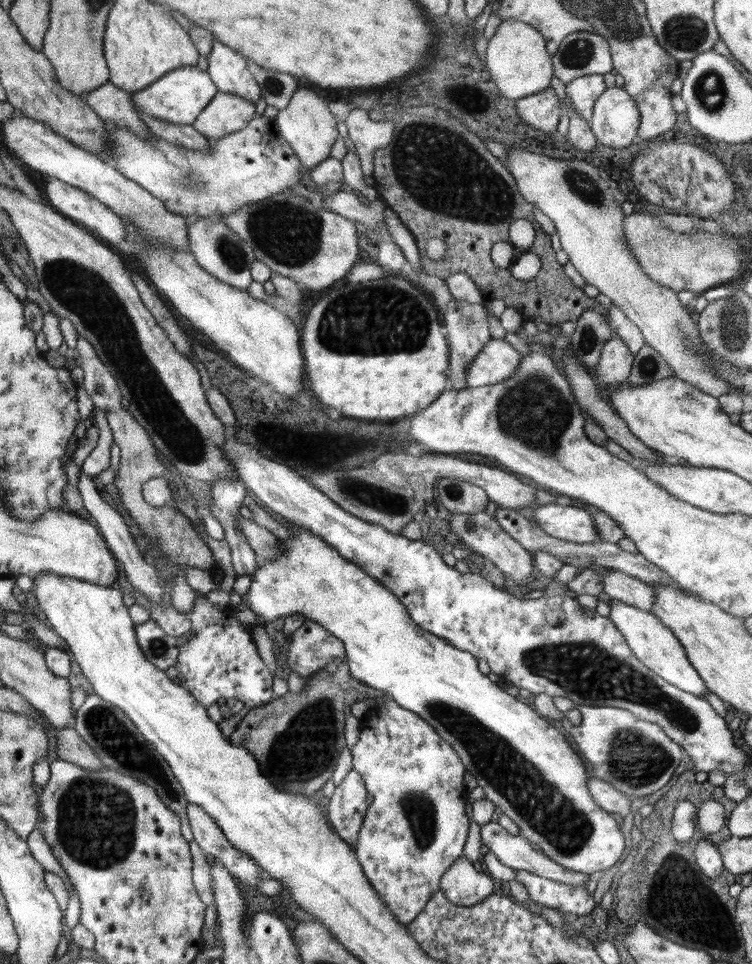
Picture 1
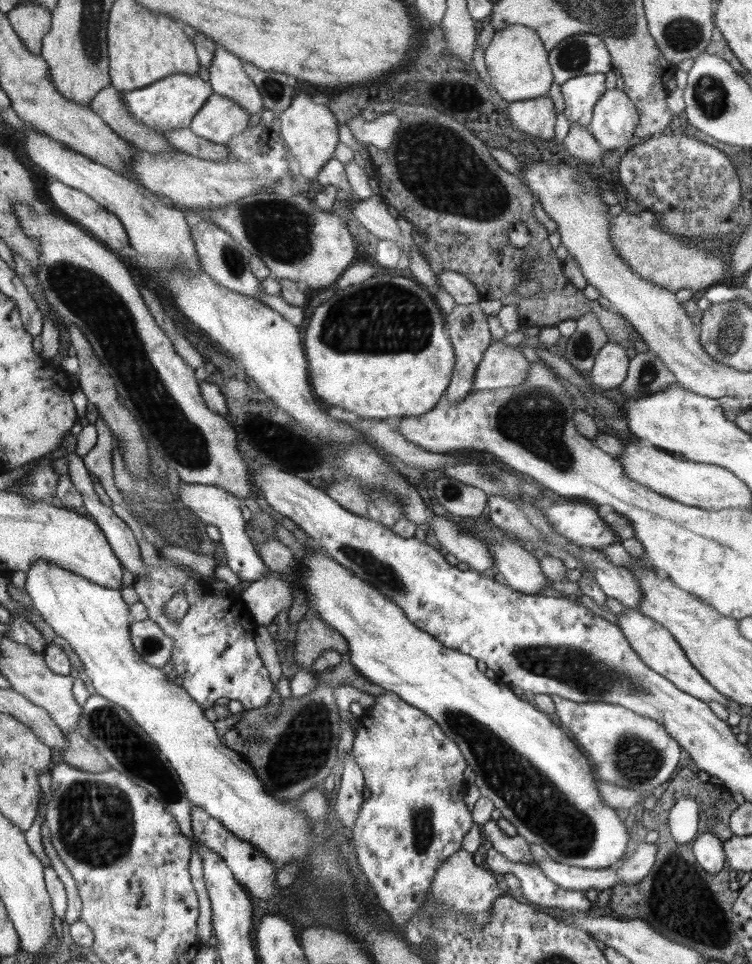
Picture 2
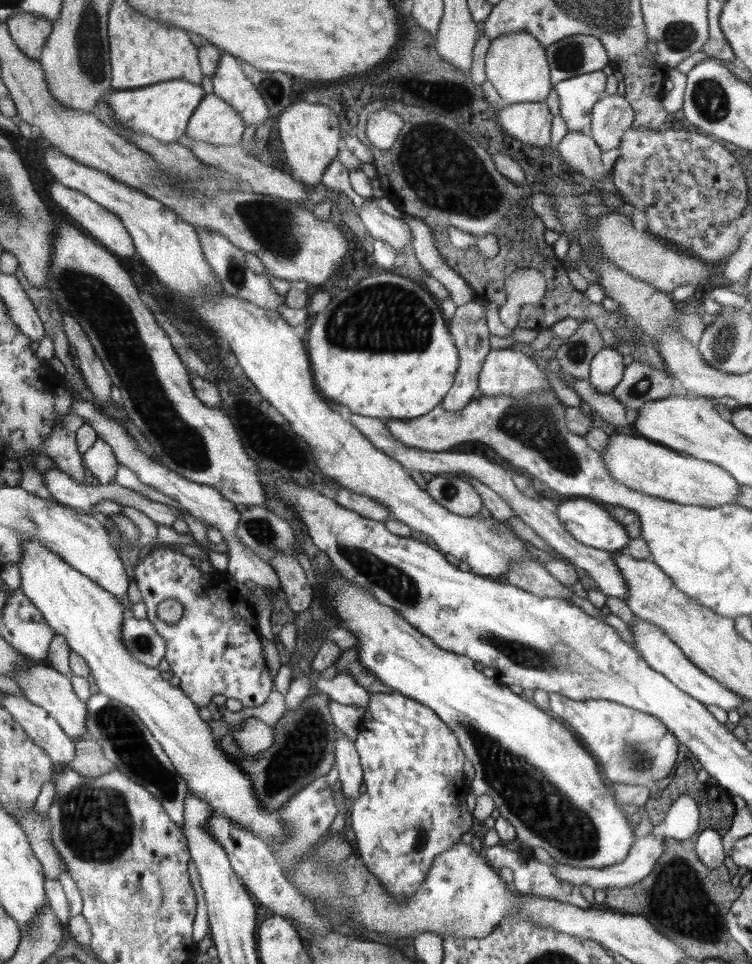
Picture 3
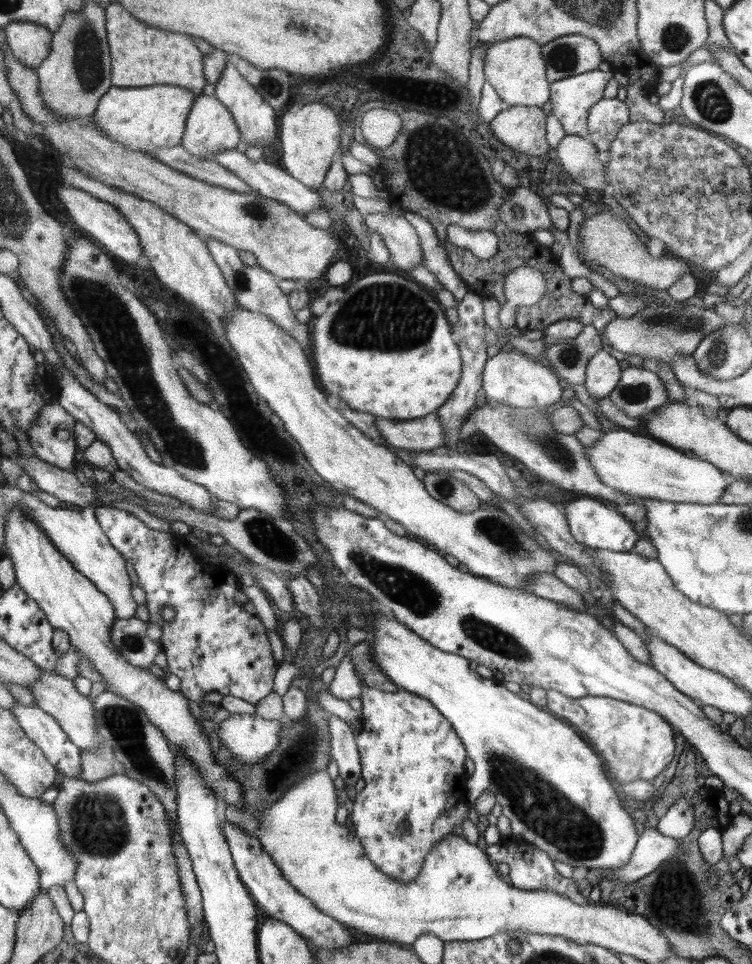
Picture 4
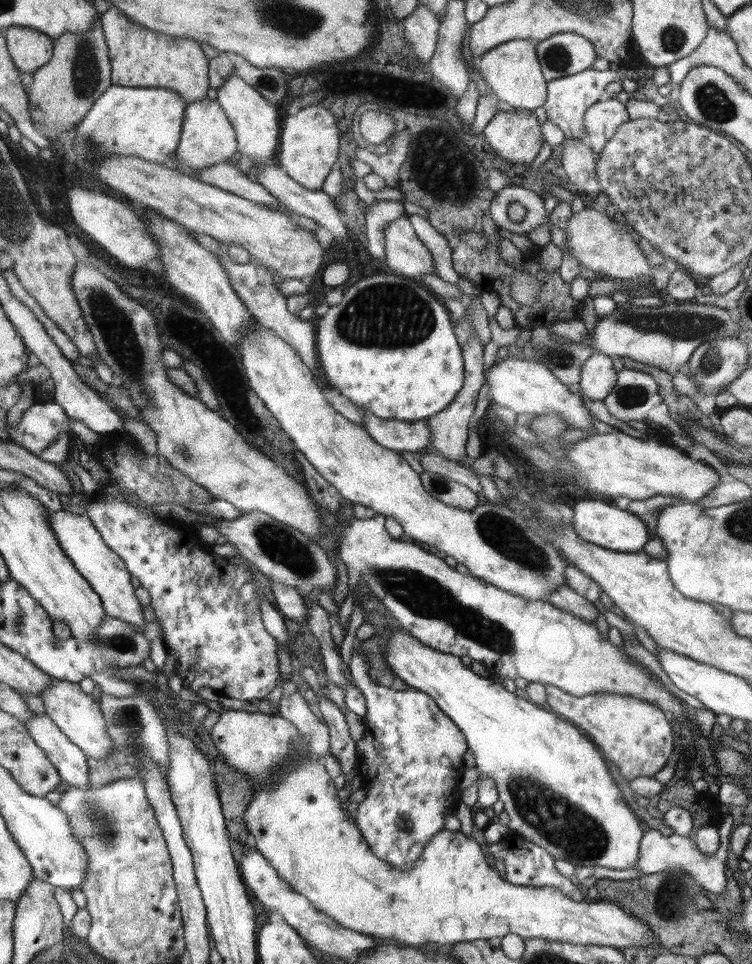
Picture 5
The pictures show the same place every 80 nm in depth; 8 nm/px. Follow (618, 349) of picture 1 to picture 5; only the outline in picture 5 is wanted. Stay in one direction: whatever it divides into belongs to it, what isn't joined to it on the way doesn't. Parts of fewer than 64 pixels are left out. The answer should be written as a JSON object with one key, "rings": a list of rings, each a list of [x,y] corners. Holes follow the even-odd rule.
{"rings":[[[596,351],[580,369],[580,395],[593,401],[604,401],[617,383],[613,358]]]}

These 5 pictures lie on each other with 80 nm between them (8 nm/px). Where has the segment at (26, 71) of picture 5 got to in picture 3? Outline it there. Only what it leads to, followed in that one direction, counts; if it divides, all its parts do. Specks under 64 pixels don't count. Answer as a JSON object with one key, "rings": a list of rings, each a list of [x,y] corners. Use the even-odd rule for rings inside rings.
{"rings":[[[29,12],[16,13],[6,19],[5,23],[17,47],[26,56],[38,61],[43,46],[50,36],[52,23],[46,17]]]}

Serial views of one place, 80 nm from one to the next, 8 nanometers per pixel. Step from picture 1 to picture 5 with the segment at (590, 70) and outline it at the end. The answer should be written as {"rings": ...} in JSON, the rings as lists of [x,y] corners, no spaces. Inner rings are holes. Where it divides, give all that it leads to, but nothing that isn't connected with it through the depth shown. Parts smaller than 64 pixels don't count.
{"rings":[[[559,32],[536,45],[538,60],[547,82],[561,76],[570,76],[592,69],[592,64],[597,56],[594,45],[585,36],[580,36],[575,32]]]}

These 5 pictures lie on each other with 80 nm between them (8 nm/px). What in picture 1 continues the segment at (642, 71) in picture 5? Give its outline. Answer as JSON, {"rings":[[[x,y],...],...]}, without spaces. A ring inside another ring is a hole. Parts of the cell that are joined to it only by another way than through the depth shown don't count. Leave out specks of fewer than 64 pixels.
{"rings":[[[603,75],[579,76],[565,85],[571,107],[589,123],[596,99],[607,89]]]}

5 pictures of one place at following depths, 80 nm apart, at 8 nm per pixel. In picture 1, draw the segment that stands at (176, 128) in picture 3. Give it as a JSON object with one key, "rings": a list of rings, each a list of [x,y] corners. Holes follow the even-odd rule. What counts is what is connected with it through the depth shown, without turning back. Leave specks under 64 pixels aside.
{"rings":[[[198,66],[180,67],[167,72],[150,86],[132,93],[132,102],[138,114],[146,113],[169,123],[192,125],[218,91],[208,71]]]}

